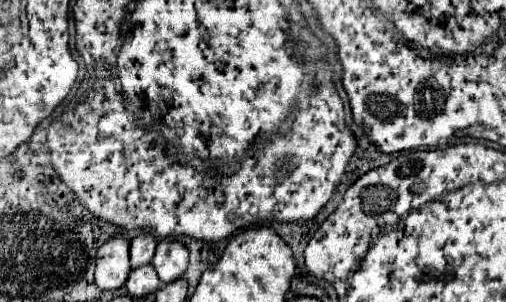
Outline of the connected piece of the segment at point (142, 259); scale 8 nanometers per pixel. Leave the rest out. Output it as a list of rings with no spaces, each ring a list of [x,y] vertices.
[[[142,233],[132,239],[130,243],[130,265],[140,267],[152,261],[154,249],[156,249],[156,237],[152,233]]]

